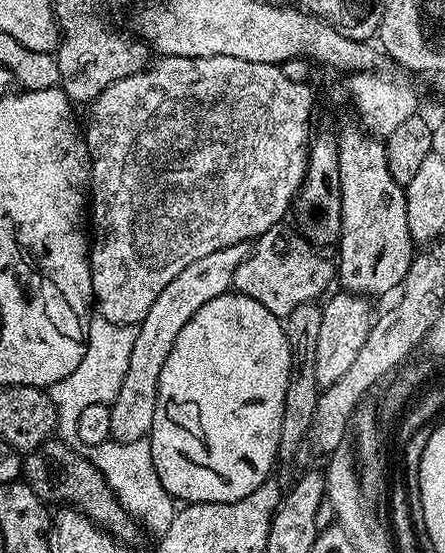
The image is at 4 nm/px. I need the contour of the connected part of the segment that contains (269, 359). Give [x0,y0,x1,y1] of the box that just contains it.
[148,293,290,504]

